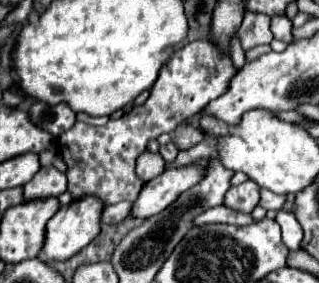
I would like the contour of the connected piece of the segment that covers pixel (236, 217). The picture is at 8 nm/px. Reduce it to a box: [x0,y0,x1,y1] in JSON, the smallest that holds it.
[194,206,252,226]

